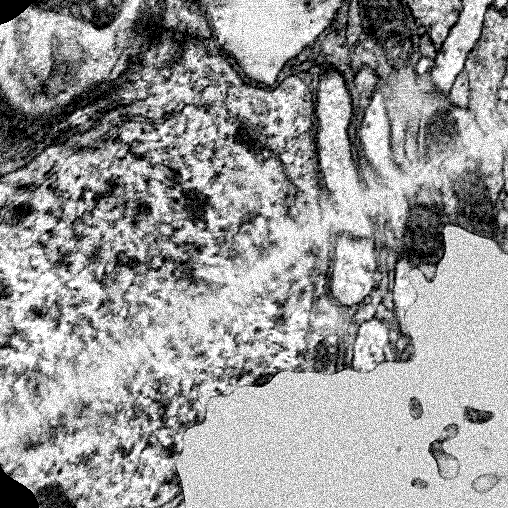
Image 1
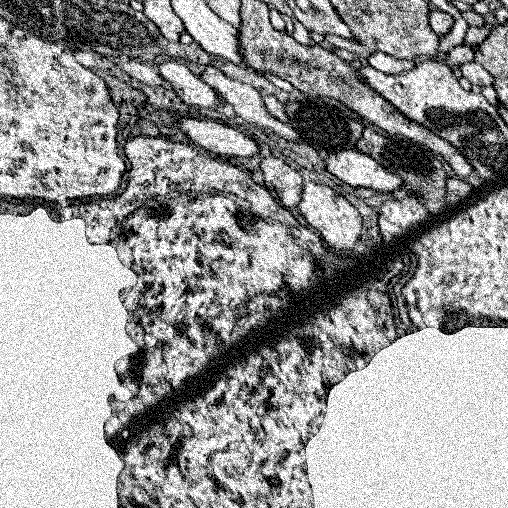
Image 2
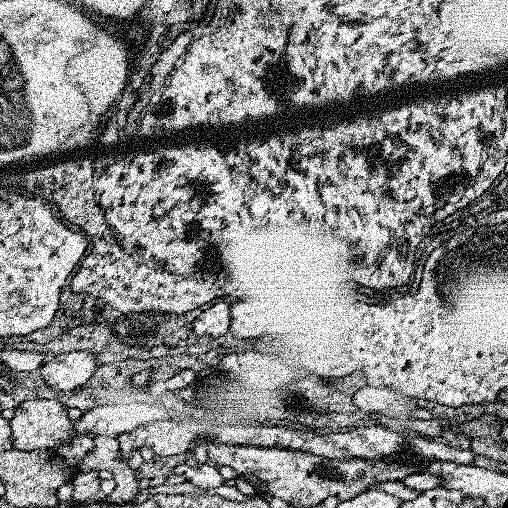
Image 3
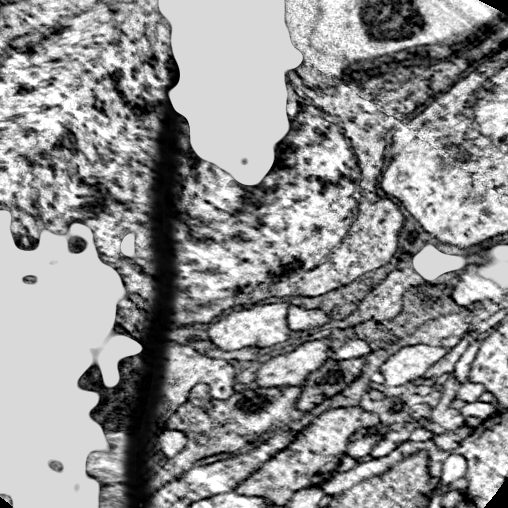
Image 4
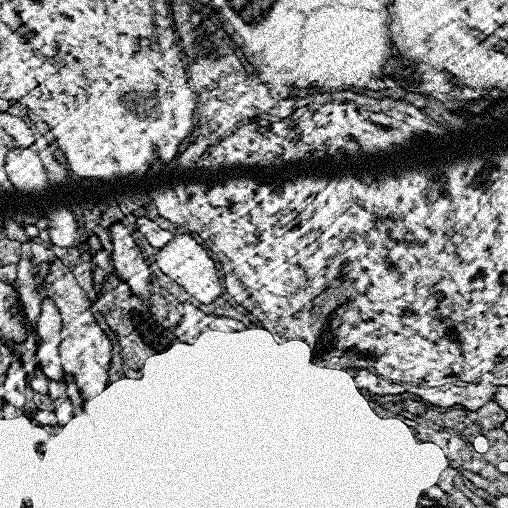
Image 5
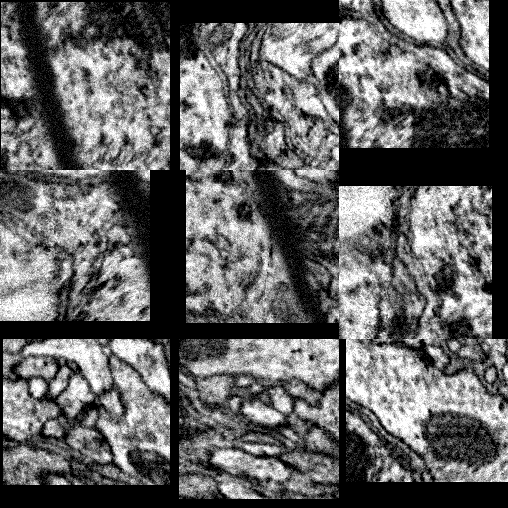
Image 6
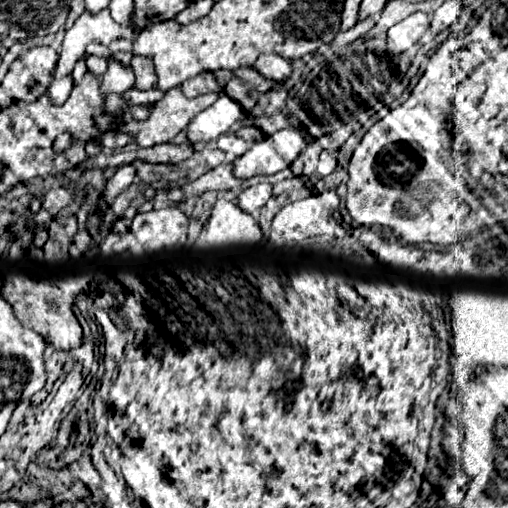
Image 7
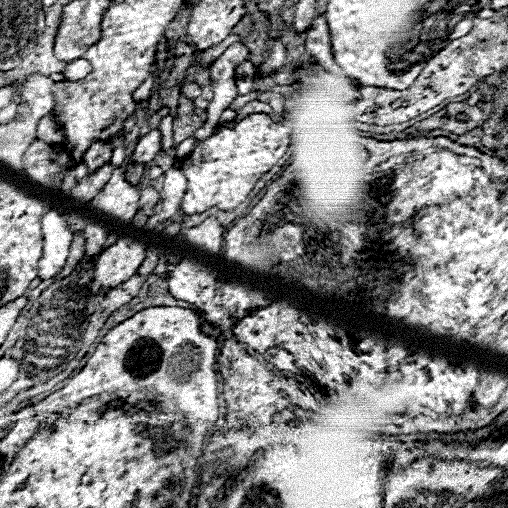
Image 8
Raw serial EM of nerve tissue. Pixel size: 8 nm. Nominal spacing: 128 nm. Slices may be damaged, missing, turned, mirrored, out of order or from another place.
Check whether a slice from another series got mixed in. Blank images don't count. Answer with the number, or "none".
none

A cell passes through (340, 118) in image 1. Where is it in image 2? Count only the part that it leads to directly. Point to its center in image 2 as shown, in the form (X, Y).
(220, 140)

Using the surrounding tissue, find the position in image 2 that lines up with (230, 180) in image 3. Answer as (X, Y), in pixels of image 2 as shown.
(237, 308)

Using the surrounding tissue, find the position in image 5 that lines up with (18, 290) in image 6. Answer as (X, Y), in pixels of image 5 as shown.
(304, 47)

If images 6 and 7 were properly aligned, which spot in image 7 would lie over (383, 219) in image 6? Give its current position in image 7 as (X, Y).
(461, 346)

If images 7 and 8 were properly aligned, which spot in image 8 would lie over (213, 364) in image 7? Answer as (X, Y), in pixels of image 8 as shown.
(380, 252)

